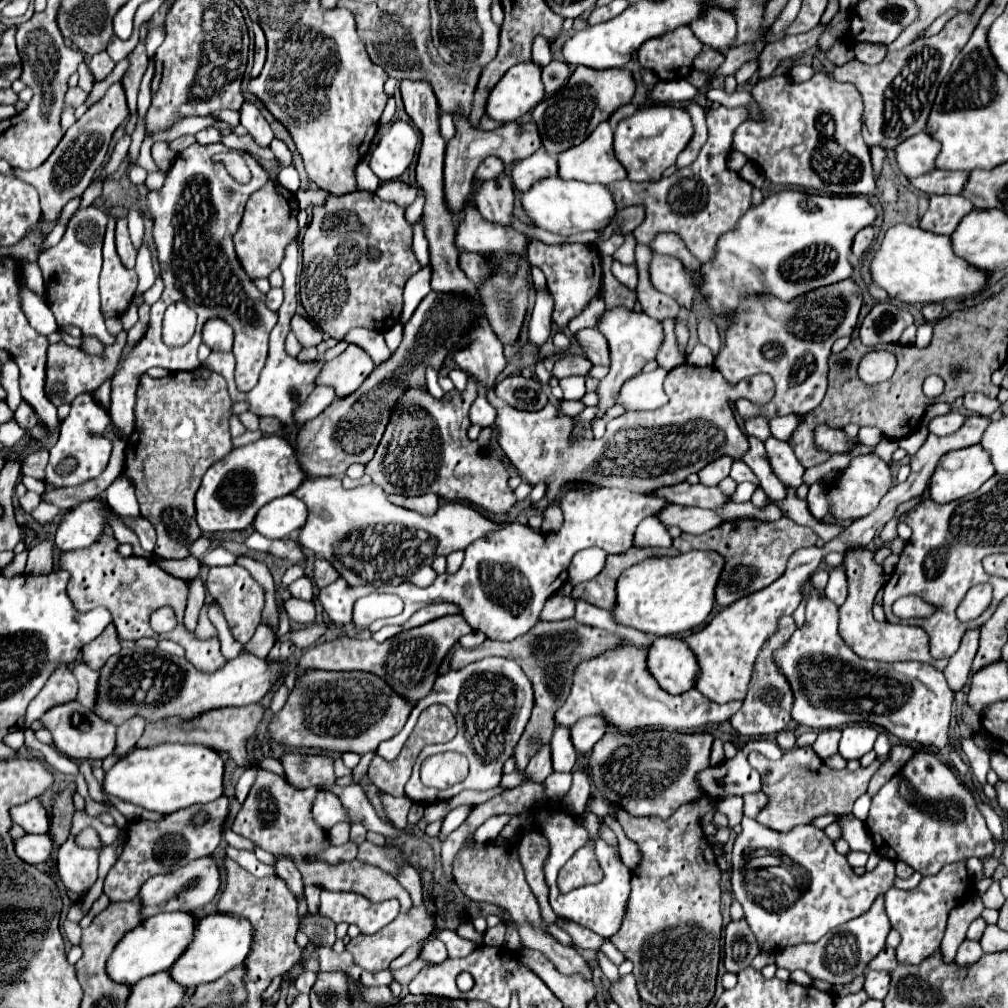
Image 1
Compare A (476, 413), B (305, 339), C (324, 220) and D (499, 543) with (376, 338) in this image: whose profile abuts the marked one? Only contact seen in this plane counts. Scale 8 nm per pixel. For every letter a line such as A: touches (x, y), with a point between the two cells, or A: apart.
A: apart
B: apart
C: touches (365, 328)
D: apart

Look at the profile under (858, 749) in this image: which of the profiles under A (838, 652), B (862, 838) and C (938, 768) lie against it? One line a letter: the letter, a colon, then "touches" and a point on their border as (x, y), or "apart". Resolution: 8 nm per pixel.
A: touches (861, 722)
B: apart
C: apart

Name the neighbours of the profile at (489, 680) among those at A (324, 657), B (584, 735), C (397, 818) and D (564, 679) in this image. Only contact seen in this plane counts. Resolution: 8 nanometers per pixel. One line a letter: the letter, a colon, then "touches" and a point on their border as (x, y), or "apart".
A: touches (429, 691)
B: apart
C: touches (410, 799)
D: touches (528, 681)

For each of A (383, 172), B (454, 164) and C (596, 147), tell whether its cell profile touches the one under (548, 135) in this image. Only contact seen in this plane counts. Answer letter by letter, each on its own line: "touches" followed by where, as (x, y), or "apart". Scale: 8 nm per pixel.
A: apart
B: touches (539, 133)
C: touches (583, 140)

